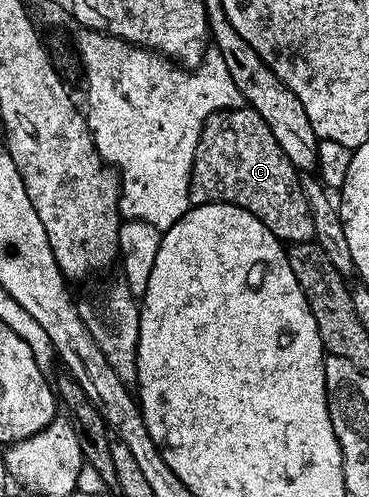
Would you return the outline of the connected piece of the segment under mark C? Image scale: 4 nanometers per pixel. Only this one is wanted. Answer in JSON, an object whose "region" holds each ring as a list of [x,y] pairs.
{"region":[[[242,104],[233,110],[215,110],[202,123],[200,140],[194,153],[194,167],[190,173],[190,204],[203,206],[209,202],[223,202],[244,208],[252,212],[278,237],[284,244],[308,242],[313,239],[313,214],[309,210],[308,200],[301,190],[299,171],[284,156],[280,144],[276,144],[276,136],[272,136],[268,124],[264,124],[264,116]]]}

